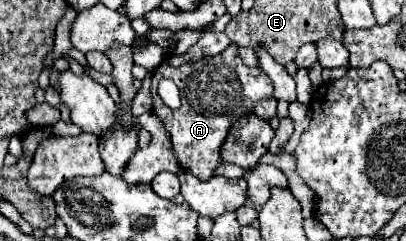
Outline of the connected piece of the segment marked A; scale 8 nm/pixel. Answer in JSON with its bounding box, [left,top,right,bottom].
[152,43,274,181]

